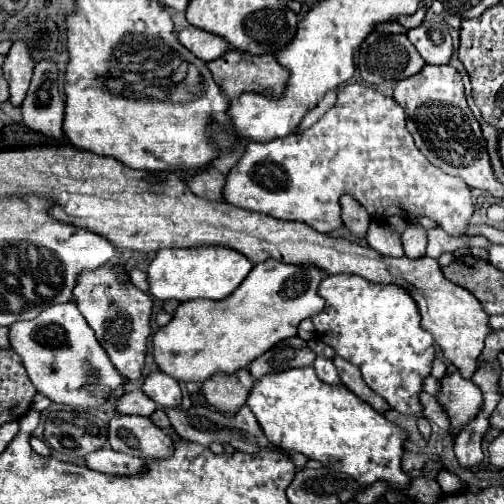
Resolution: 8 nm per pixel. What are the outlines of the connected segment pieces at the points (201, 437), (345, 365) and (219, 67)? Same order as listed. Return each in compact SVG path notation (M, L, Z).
M179 406L177 408L167 408L165 410L169 420L171 420L171 426L185 438L185 440L191 440L191 442L197 442L201 446L209 446L211 442L221 442L221 444L229 444L233 446L235 450L239 452L249 452L249 454L255 454L257 450L263 450L263 448L275 448L273 444L269 444L269 440L265 440L265 434L261 432L261 426L259 422L255 420L253 412L243 406L235 416L227 418L225 414L221 412L211 412L207 408L201 408L201 406L193 406L189 410L181 410Z
M333 356L333 364L335 364L337 372L339 372L341 382L343 382L353 394L357 394L361 400L365 400L367 404L371 404L377 412L385 412L385 410L389 410L387 402L385 402L381 396L377 396L377 394L363 382L361 372L359 372L357 366L349 364L347 360L341 360L339 356Z
M227 50L221 58L213 60L207 64L213 80L217 80L219 88L223 90L223 94L227 98L237 98L239 94L247 92L247 90L255 90L255 92L265 92L267 96L279 96L285 88L285 82L289 78L289 72L279 66L275 62L273 56L249 56L249 52L237 52L237 50Z

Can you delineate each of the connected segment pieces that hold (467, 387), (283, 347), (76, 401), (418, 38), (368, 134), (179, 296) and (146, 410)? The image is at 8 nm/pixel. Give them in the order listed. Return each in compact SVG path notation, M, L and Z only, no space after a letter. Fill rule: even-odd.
M459 370L457 372L445 372L439 380L441 392L437 392L439 406L447 412L451 422L451 434L455 436L465 422L473 420L479 410L483 408L483 394L475 386L473 380L465 380Z
M293 336L289 340L283 340L275 344L269 352L261 354L253 364L249 366L249 372L255 380L267 376L267 374L279 374L291 368L311 366L315 360L315 352L301 340L299 336Z
M75 304L49 306L33 320L11 324L9 342L21 356L35 390L45 394L51 402L73 408L99 408L107 402L111 392L129 382L113 368L113 362L105 356L95 332L85 324Z
M427 12L421 26L409 30L407 36L427 64L449 64L453 54L453 40L447 22L441 16Z
M365 82L345 84L337 92L335 106L309 130L267 144L249 144L243 158L229 170L225 184L229 204L279 220L305 222L325 234L341 228L339 198L343 194L351 194L373 220L399 216L405 222L401 242L407 258L425 256L427 230L419 218L428 217L447 234L461 236L475 212L471 188L433 166L405 128L403 108Z
M199 246L199 248L165 248L159 250L147 268L149 294L157 300L187 302L195 298L223 300L227 298L251 272L253 264L235 250L225 246Z
M137 390L137 392L127 392L119 398L117 402L117 410L121 414L137 414L137 416L151 416L155 412L157 404L145 396L145 392Z

